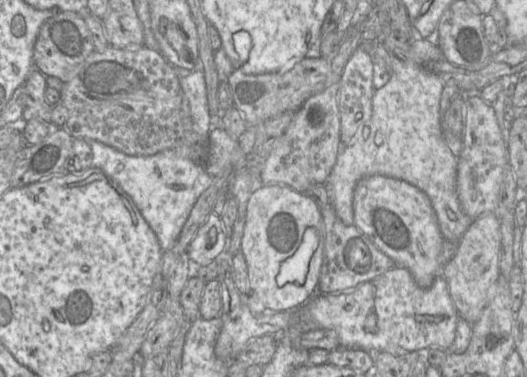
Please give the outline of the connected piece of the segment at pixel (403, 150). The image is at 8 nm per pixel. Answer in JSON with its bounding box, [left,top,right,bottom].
[325,38,472,241]

